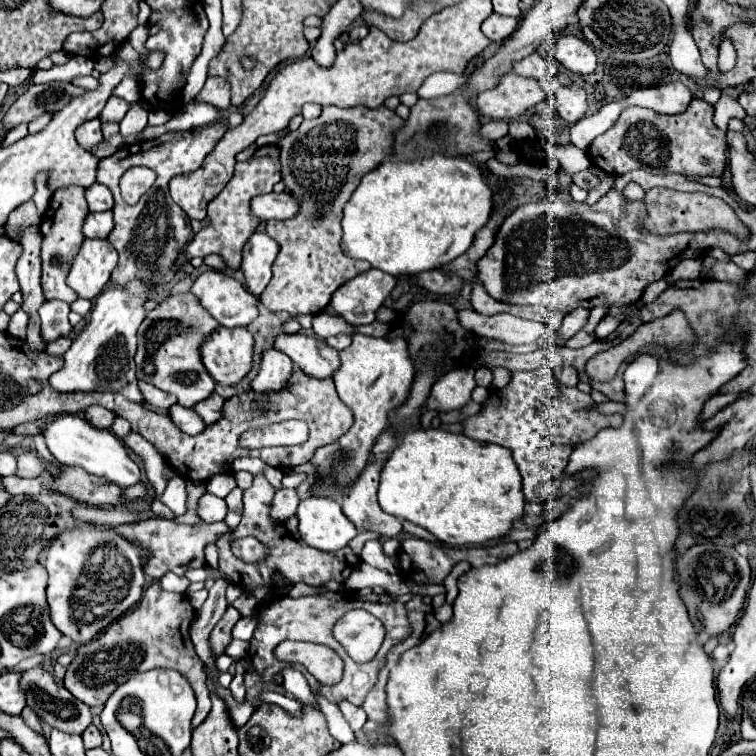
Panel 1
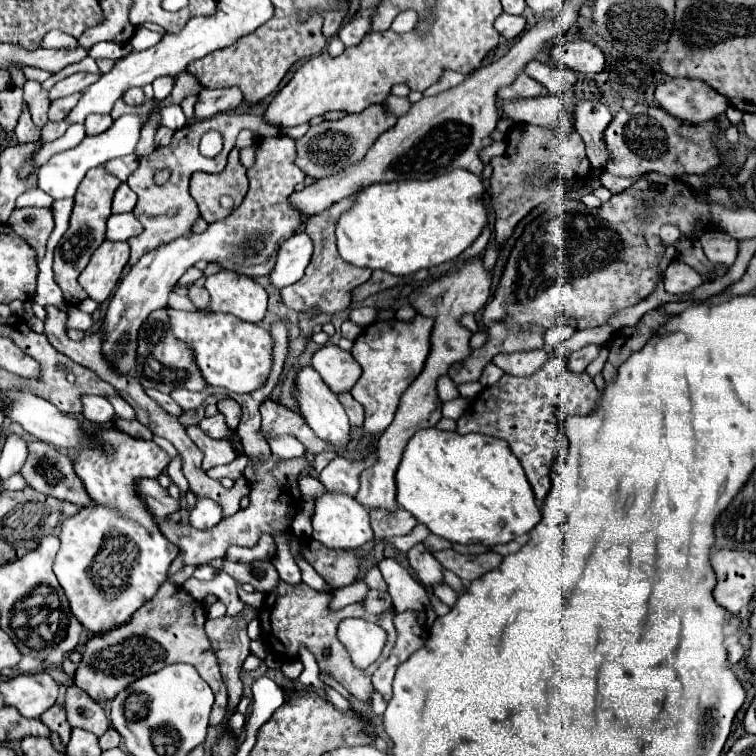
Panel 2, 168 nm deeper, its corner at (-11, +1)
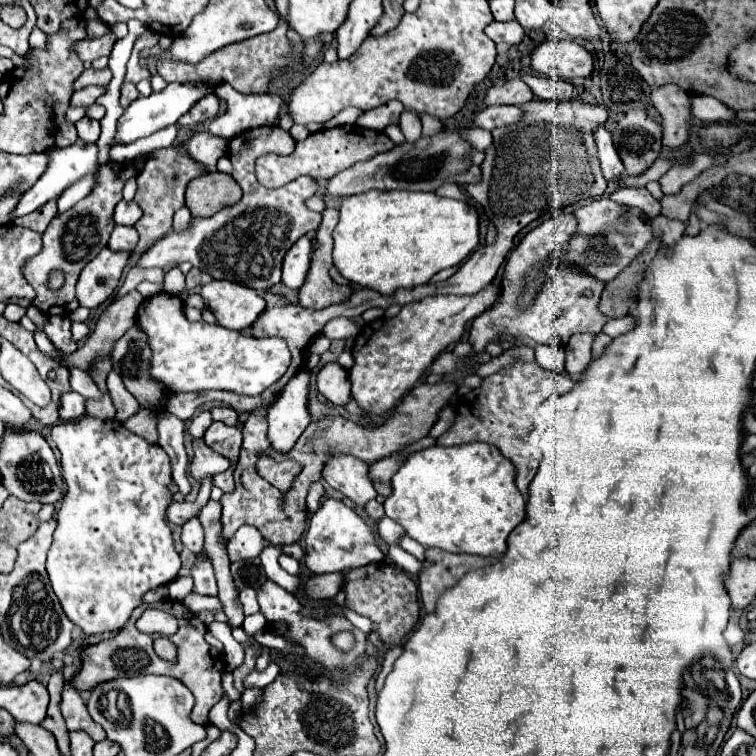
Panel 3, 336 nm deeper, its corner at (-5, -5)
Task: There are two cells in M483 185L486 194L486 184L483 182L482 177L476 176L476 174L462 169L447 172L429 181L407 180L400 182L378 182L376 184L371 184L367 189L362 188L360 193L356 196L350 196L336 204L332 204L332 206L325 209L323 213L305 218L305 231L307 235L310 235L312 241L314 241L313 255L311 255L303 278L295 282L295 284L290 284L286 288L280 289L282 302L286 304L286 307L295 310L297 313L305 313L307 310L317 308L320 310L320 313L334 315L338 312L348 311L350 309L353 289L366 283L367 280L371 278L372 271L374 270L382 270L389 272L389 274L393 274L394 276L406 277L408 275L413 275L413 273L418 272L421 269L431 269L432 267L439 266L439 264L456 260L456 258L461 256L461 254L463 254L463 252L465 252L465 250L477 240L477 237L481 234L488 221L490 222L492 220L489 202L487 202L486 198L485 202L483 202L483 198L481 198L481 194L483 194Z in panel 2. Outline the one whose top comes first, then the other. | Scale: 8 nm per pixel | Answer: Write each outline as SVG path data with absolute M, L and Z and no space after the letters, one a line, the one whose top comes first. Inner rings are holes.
M456 169L439 175L439 177L435 177L429 181L407 180L400 182L378 182L376 184L371 184L367 189L362 188L360 193L355 196L354 205L351 205L351 208L348 208L336 223L336 243L340 258L343 258L345 262L352 266L358 266L358 268L370 268L372 271L382 270L399 277L413 275L413 273L421 269L431 269L432 267L439 266L439 264L456 260L456 258L461 256L461 254L477 240L477 237L481 234L488 221L490 222L492 220L489 202L487 202L486 198L485 202L483 202L483 198L481 198L481 194L483 194L483 185L486 194L486 184L483 182L482 177L467 172L467 170Z
M355 196L344 198L336 204L332 204L323 213L305 218L305 231L314 241L313 255L311 255L303 278L295 284L280 289L282 302L286 304L286 307L297 313L305 313L307 310L317 308L320 313L327 315L348 311L352 303L353 289L362 286L371 278L372 270L370 268L358 268L358 266L352 266L340 258L336 243L336 223L341 215L351 208L351 205L354 205L354 201Z

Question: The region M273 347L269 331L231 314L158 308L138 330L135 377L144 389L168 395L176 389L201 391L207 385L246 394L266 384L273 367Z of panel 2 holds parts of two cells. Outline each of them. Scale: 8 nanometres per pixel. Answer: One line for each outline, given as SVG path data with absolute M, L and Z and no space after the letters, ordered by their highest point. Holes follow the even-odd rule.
M168 307L158 308L147 316L138 330L136 379L144 389L170 395L173 390L201 391L208 383L195 364L191 349L171 332Z
M168 307L171 332L191 349L206 383L246 394L262 388L273 367L274 338L257 323L247 323L231 314L173 310Z

